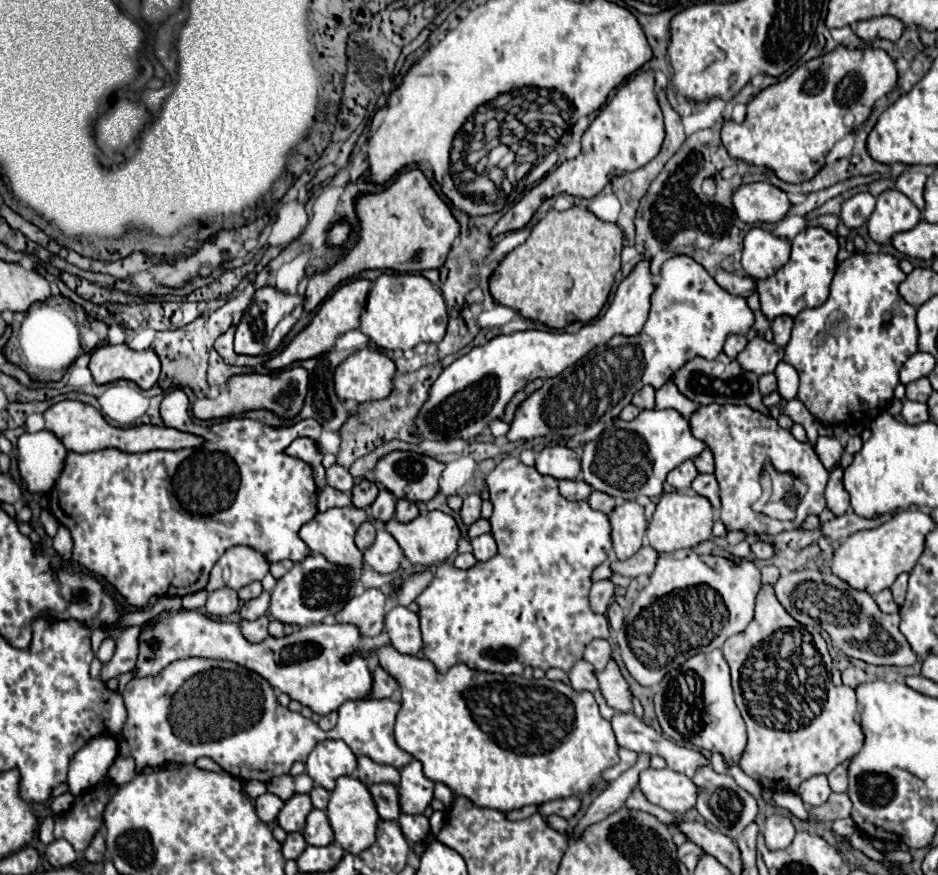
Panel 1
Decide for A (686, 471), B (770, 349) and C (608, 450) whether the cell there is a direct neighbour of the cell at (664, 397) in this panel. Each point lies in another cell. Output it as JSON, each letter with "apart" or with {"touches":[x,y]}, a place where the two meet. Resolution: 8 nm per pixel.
{"A":"apart","B":"apart","C":{"touches":[673,409]}}

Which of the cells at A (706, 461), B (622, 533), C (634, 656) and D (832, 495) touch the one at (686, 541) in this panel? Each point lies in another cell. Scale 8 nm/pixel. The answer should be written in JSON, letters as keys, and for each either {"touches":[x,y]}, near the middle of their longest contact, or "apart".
{"A":"apart","B":{"touches":[646,532]},"C":{"touches":[678,551]},"D":"apart"}

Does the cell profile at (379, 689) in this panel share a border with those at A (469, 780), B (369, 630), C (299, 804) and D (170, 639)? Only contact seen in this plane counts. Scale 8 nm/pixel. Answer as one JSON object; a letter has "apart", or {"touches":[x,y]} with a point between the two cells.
{"A":{"touches":[389,675]},"B":"apart","C":"apart","D":{"touches":[371,684]}}

